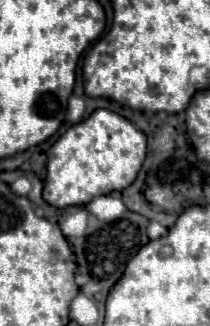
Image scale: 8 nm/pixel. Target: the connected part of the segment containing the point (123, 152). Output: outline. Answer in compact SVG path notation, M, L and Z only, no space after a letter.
M94 110L86 120L70 126L48 150L42 198L56 208L84 206L96 196L128 188L142 168L146 136L130 120L110 112Z

